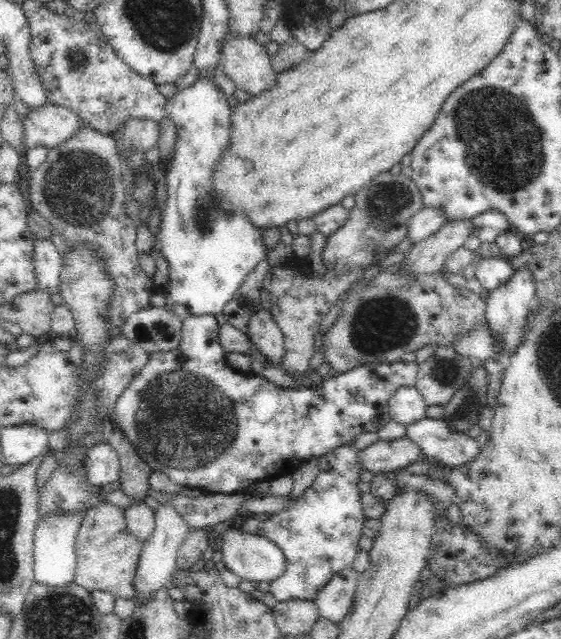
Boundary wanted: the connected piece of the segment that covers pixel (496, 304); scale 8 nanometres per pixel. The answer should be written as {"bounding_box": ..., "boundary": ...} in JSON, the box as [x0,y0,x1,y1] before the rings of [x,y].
{"bounding_box":[485,268,539,359],"boundary":[[[516,268],[512,272],[512,276],[508,278],[504,284],[500,284],[498,288],[485,294],[487,309],[485,312],[485,324],[489,329],[503,342],[505,348],[506,359],[520,346],[520,342],[524,340],[526,334],[526,318],[530,314],[530,310],[539,306],[536,298],[535,282],[531,270],[524,268]]]}

